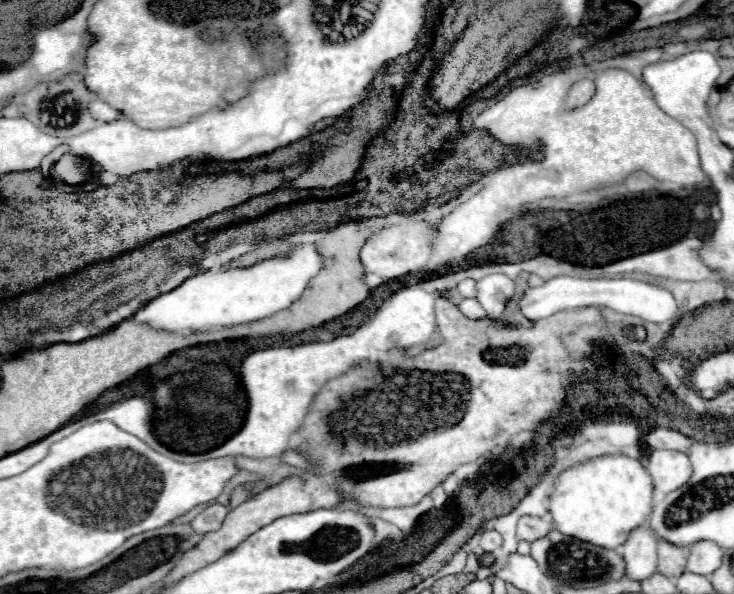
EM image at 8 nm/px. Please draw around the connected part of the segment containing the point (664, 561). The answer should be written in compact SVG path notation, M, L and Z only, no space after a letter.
M659 540L659 564L657 572L667 578L677 578L685 572L689 548L679 548L675 544L667 544L667 540Z

